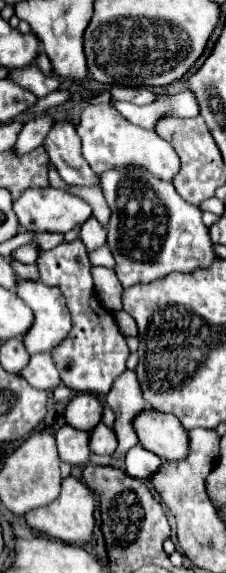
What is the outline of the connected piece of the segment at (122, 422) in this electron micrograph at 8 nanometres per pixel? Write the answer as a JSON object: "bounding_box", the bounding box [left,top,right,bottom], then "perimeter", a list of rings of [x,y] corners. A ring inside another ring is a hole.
{"bounding_box":[106,369,146,463],"perimeter":[[[126,369],[114,381],[112,389],[106,395],[106,405],[116,413],[114,433],[118,437],[118,447],[116,453],[112,453],[112,459],[118,463],[118,459],[122,459],[124,453],[138,443],[138,437],[132,431],[132,419],[146,407],[134,371]]]}

